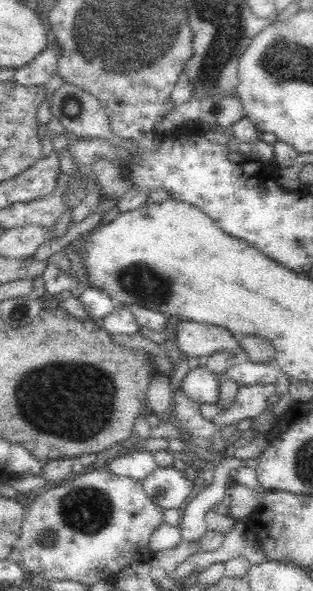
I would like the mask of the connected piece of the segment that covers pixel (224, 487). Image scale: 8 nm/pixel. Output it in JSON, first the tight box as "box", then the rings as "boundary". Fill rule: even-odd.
{"box":[178,455,261,542],"boundary":[[[231,455],[215,467],[215,476],[211,484],[204,486],[198,493],[192,495],[181,511],[178,528],[182,540],[193,542],[193,540],[199,540],[205,535],[208,530],[205,514],[216,503],[224,502],[232,483],[233,474],[242,468],[256,472],[259,468],[259,462],[261,462],[260,457],[239,460]]]}

